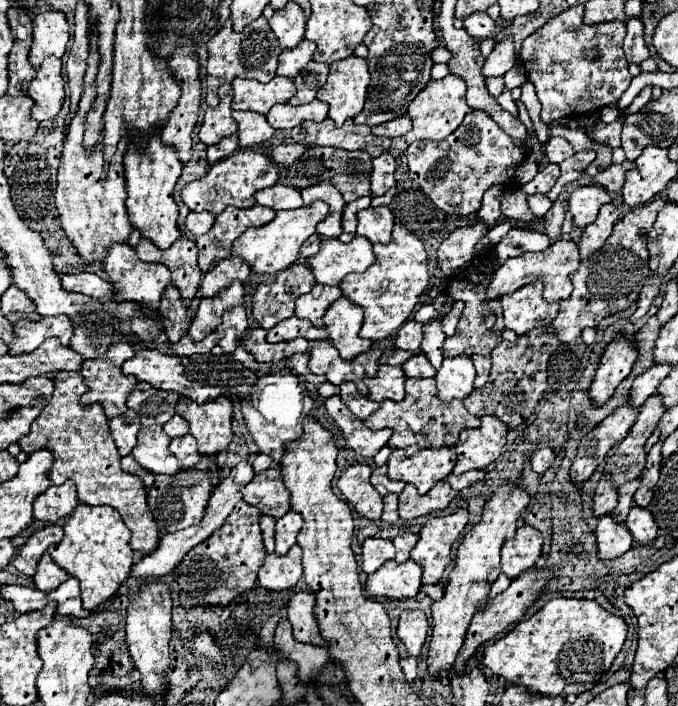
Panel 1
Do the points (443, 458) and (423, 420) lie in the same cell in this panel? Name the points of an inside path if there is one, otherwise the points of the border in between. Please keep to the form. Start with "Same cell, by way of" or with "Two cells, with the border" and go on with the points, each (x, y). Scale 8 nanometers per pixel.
Two cells, with the border (407, 456), (412, 456), (416, 451), (421, 451), (422, 449), (441, 449), (444, 447), (454, 448)

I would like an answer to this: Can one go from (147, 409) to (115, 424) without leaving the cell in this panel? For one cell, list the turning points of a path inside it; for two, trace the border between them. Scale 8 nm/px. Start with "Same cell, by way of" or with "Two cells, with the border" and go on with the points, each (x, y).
Two cells, with the border (129, 408), (136, 411), (138, 417), (140, 418), (141, 425), (140, 430), (138, 431), (136, 446), (132, 449), (131, 454)

